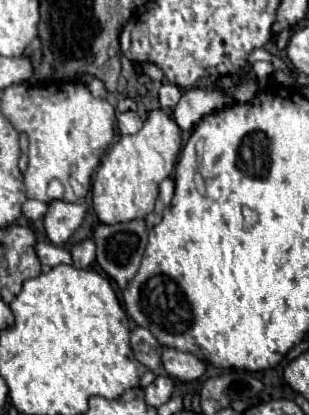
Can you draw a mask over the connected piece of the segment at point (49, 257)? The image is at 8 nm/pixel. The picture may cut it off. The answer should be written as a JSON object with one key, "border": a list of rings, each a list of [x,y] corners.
{"border":[[[39,242],[35,246],[37,250],[37,256],[41,260],[41,264],[47,264],[47,266],[57,266],[57,264],[73,264],[73,258],[71,254],[61,248],[61,246],[53,246],[53,244],[45,244],[45,242]]]}

